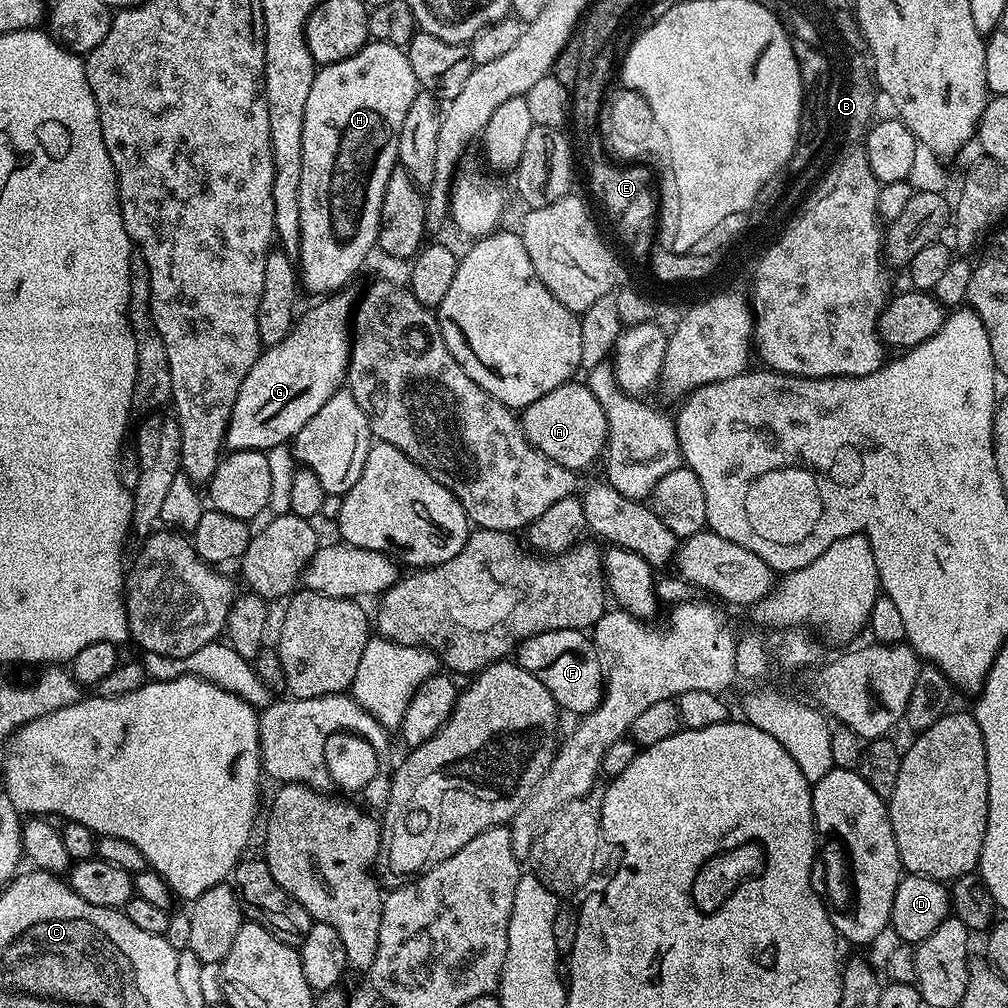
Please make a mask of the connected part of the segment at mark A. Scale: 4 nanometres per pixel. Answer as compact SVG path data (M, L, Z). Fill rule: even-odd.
M569 382L550 390L538 402L522 409L519 417L524 437L546 458L573 470L588 468L605 455L608 442L607 415L584 382Z

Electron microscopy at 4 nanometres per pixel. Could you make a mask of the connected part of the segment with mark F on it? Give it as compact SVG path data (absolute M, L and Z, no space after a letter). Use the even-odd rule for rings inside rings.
M563 628L534 634L520 643L514 653L514 660L527 672L534 674L534 678L538 678L546 690L550 690L565 713L577 712L577 717L583 718L600 705L604 696L604 667L587 631Z

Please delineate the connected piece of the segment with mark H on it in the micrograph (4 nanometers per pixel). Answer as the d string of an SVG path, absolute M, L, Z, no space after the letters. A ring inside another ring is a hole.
M369 42L358 54L346 58L342 62L325 64L317 71L314 82L310 86L310 95L306 97L306 118L302 118L302 186L300 187L300 209L302 210L302 242L298 261L298 280L308 292L319 294L335 294L345 287L344 284L364 264L364 259L376 248L376 235L380 225L382 210L382 194L386 194L386 182L398 161L398 138L402 130L402 122L406 118L406 110L410 110L410 102L414 102L418 85L414 78L414 70L410 70L408 53L405 49L395 48L389 44Z

